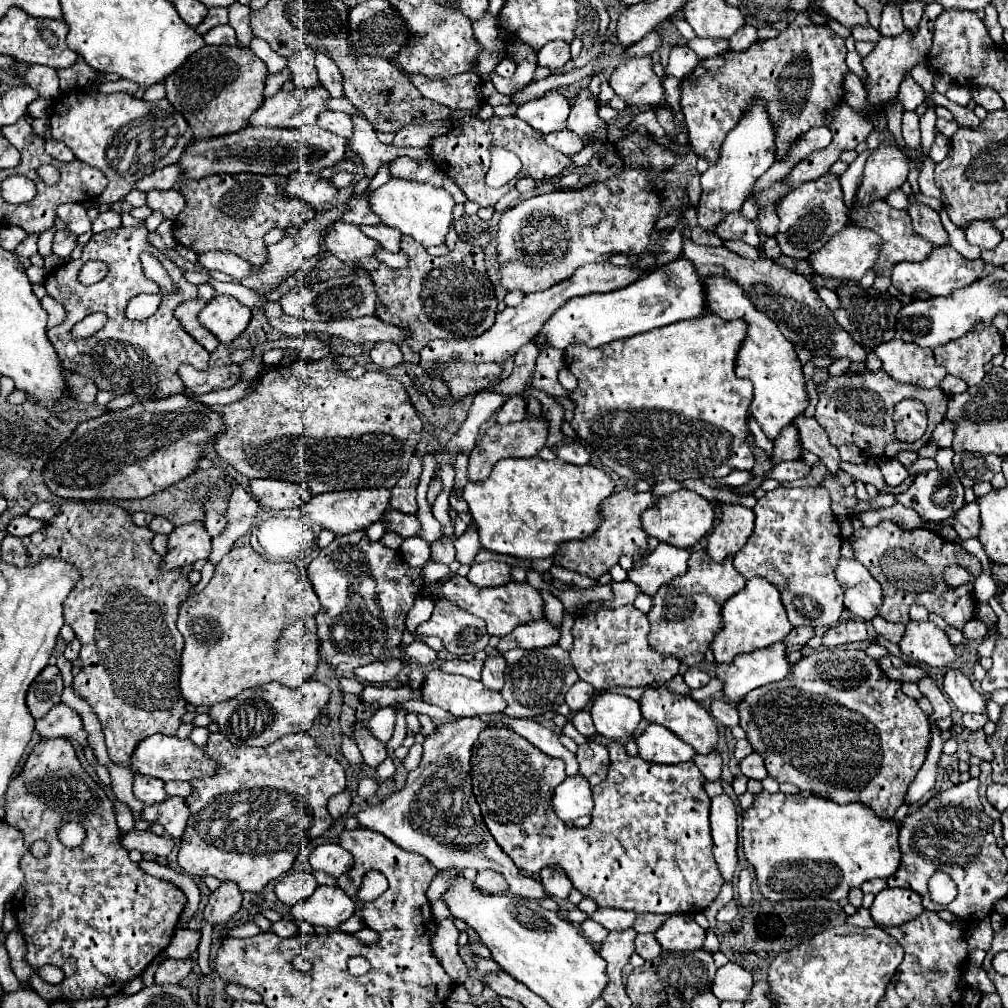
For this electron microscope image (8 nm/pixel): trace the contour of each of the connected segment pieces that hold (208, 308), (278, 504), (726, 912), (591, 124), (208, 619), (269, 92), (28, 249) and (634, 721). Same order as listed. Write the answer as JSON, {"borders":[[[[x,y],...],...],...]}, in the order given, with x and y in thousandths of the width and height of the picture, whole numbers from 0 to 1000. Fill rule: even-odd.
{"borders":[[[[213,294],[203,302],[195,315],[217,339],[229,341],[244,326],[250,312],[231,294]]],[[[249,476],[247,486],[265,506],[297,504],[309,494],[309,490],[299,480],[279,476]]],[[[725,893],[717,903],[713,903],[711,915],[725,915],[731,909],[731,905],[733,905],[733,899],[731,899],[729,893]]],[[[576,87],[568,99],[568,105],[566,105],[566,113],[564,113],[564,119],[563,119],[563,127],[572,131],[574,135],[580,135],[580,133],[588,133],[588,141],[592,137],[600,137],[602,135],[602,129],[600,129],[600,123],[594,115],[592,115],[592,99],[590,95],[586,93],[584,87]]],[[[249,542],[227,546],[213,562],[207,579],[178,603],[176,623],[184,633],[178,671],[180,690],[191,700],[211,700],[233,692],[245,683],[255,683],[265,677],[277,677],[285,683],[299,681],[311,671],[316,657],[316,635],[313,631],[314,607],[314,589],[311,587],[309,577],[297,567],[295,560],[267,558]],[[277,633],[289,633],[289,637],[281,641]]],[[[283,66],[281,69],[279,69],[279,71],[275,73],[267,74],[263,81],[263,98],[273,94],[279,88],[280,84],[285,80],[287,75],[288,70],[285,66]]],[[[29,232],[29,234],[17,244],[15,250],[17,250],[19,254],[25,254],[25,256],[37,252],[37,238],[39,238],[39,232]]],[[[598,687],[588,694],[586,712],[592,722],[592,728],[604,734],[620,736],[628,730],[630,722],[636,716],[636,702],[634,696],[624,690]]]]}

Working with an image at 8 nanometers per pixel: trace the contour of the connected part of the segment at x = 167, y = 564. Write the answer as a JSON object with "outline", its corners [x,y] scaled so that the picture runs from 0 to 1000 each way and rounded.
{"outline":[[[184,520],[174,524],[166,536],[166,550],[160,556],[160,565],[174,565],[195,556],[203,556],[209,548],[209,534],[201,520]]]}

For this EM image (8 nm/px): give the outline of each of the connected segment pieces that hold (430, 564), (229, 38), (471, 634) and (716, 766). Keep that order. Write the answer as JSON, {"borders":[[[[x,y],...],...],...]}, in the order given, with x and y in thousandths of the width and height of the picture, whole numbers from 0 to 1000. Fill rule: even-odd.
{"borders":[[[[426,556],[419,563],[419,571],[422,580],[437,575],[444,571],[445,568],[446,565],[443,561],[429,556]]],[[[223,24],[223,26],[215,26],[215,28],[209,28],[203,36],[201,36],[203,44],[225,44],[225,46],[233,46],[235,40],[233,40],[233,30]]],[[[441,593],[432,597],[430,611],[414,621],[414,629],[434,631],[441,645],[451,651],[481,645],[485,637],[481,617],[465,607],[459,607],[453,599],[447,599]]],[[[707,744],[703,748],[689,748],[688,756],[697,766],[701,774],[713,774],[715,772],[715,750]]]]}

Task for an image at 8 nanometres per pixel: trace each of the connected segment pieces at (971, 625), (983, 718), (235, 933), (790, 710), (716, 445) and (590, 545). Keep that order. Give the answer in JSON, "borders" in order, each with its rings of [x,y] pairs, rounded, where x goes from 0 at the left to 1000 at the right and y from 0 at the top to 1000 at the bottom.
{"borders":[[[[971,613],[961,615],[953,627],[955,627],[955,633],[959,637],[967,637],[967,635],[971,637],[971,635],[975,635],[975,623],[973,623],[973,615]]],[[[973,706],[973,708],[955,708],[955,720],[959,724],[963,724],[963,726],[975,722],[977,716],[979,716],[979,708],[977,706]]],[[[252,915],[237,918],[226,924],[226,927],[233,931],[245,931],[253,929],[258,925],[258,921]]],[[[836,641],[805,647],[785,661],[779,677],[781,679],[749,683],[739,690],[739,694],[735,694],[735,698],[731,698],[735,710],[733,718],[741,726],[741,734],[747,744],[757,750],[763,770],[773,778],[789,778],[799,786],[830,798],[858,798],[868,806],[868,810],[876,810],[876,813],[884,812],[896,798],[898,786],[910,770],[922,742],[924,720],[910,694],[894,687],[894,677],[878,673],[870,657],[856,645]]],[[[699,312],[691,317],[676,317],[624,337],[600,341],[600,345],[563,345],[561,361],[564,361],[574,379],[564,391],[564,397],[570,401],[566,425],[594,452],[598,462],[616,474],[676,478],[697,472],[717,474],[727,466],[745,466],[749,452],[741,438],[741,411],[747,397],[747,381],[731,375],[727,363],[737,335],[737,317],[721,319]]],[[[646,486],[610,488],[608,492],[604,492],[604,496],[600,496],[600,500],[596,500],[596,524],[592,524],[592,528],[588,528],[588,532],[582,532],[580,536],[566,536],[564,540],[557,540],[557,544],[553,544],[553,550],[549,550],[549,560],[592,575],[594,571],[602,569],[608,560],[612,560],[616,550],[630,552],[640,548],[642,530],[636,526],[636,508],[640,508],[648,498],[652,498],[652,492]]]]}

